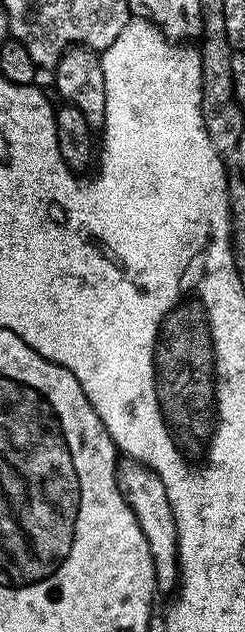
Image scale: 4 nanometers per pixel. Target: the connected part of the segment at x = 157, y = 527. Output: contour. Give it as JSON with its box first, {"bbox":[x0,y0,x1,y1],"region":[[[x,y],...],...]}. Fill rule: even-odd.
{"bbox":[118,458,178,593],"region":[[[126,458],[118,465],[118,485],[128,506],[140,522],[140,530],[144,530],[144,538],[148,538],[148,550],[152,550],[154,583],[157,591],[173,593],[178,587],[178,531],[170,499],[164,490],[164,482],[160,482],[158,475],[151,472],[145,464]]]}

